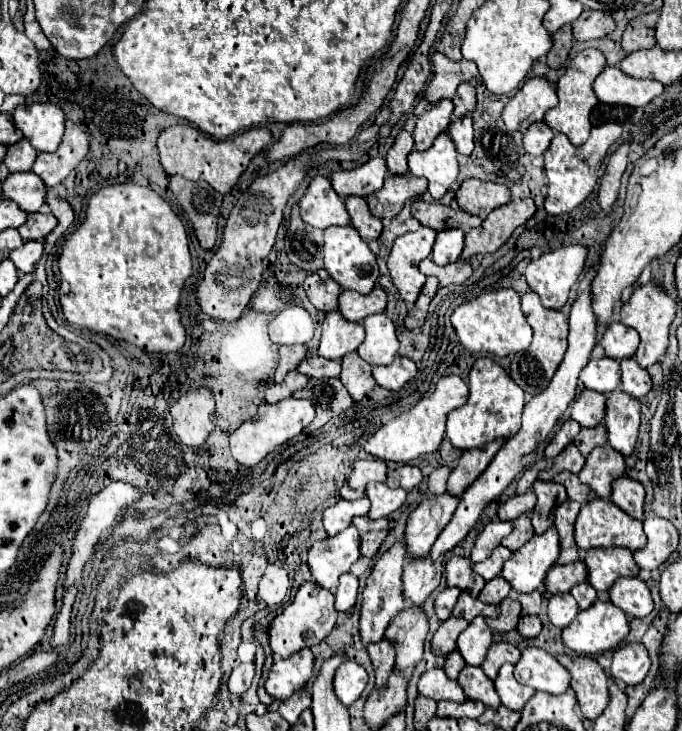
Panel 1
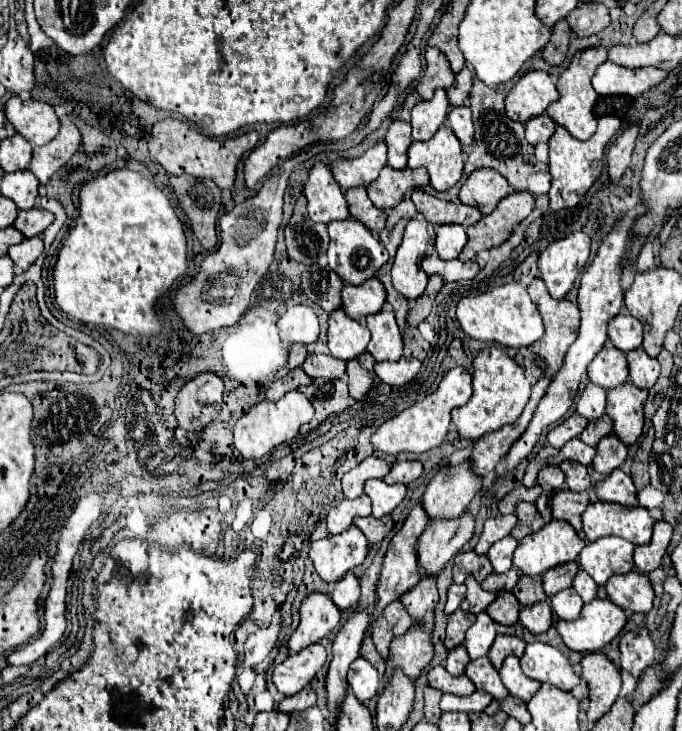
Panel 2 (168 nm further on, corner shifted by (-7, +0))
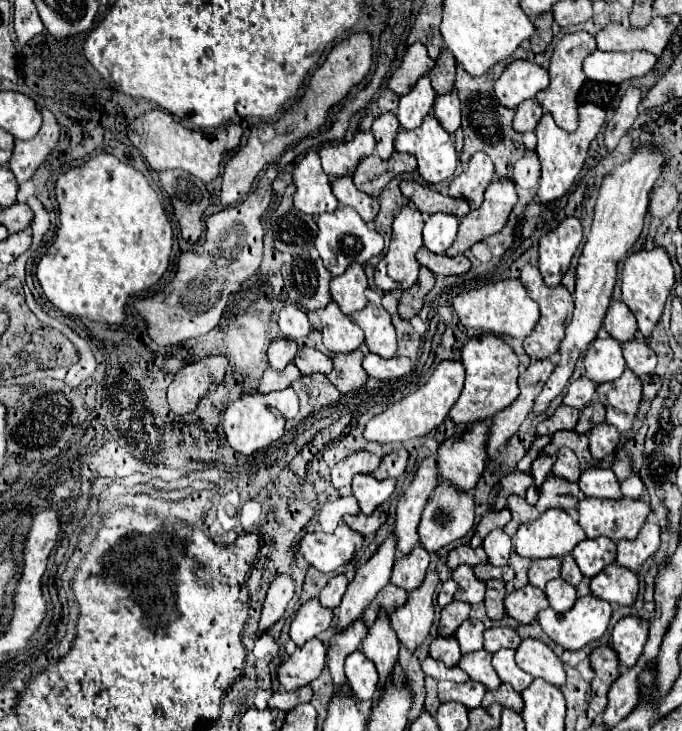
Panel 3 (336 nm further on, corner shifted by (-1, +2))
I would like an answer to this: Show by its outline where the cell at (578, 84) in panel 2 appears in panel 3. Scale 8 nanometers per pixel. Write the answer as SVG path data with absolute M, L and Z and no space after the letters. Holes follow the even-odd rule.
M571 32L571 34L565 34L555 50L553 50L553 56L551 56L551 64L549 64L549 76L551 76L551 84L549 88L541 90L535 98L537 102L547 110L551 112L553 120L557 126L561 126L563 130L577 130L577 94L585 82L585 72L583 72L583 60L595 52L597 46L595 46L595 38L589 34L589 32Z

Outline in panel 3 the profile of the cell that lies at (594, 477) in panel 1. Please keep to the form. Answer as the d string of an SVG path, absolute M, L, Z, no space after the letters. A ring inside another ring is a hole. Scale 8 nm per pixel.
M607 422L597 424L589 432L589 450L595 460L603 460L605 456L613 454L617 448L617 442L619 442L619 432L617 432L617 428L609 426Z

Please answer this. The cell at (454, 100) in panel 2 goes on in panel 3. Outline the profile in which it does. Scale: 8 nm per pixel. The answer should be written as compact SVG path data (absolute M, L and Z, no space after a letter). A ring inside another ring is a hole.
M443 50L435 60L435 66L429 70L431 86L437 94L447 94L453 90L455 80L455 60L449 50Z

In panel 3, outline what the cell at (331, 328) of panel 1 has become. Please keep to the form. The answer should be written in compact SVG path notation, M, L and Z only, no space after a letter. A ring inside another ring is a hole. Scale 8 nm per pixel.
M329 302L321 310L323 344L331 352L353 352L363 344L363 332L357 328L335 302Z

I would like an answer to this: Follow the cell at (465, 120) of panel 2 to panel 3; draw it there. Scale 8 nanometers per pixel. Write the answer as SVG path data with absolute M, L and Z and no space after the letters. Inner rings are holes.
M449 92L447 96L437 96L433 102L433 116L439 120L439 124L453 134L459 126L461 126L461 104L459 98L453 92Z

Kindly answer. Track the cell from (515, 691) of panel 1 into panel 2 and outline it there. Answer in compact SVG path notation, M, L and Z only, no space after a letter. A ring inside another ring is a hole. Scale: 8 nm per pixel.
M509 656L509 658L503 662L499 674L501 674L501 680L503 680L505 688L509 690L509 694L511 694L511 696L517 696L517 698L523 700L523 702L527 702L527 700L539 690L539 686L541 686L537 680L531 680L531 678L527 678L527 676L521 672L519 658L517 658L517 656Z

